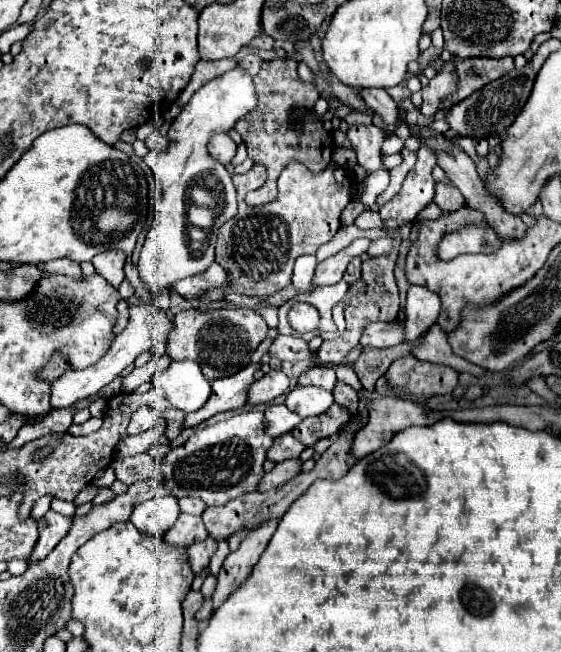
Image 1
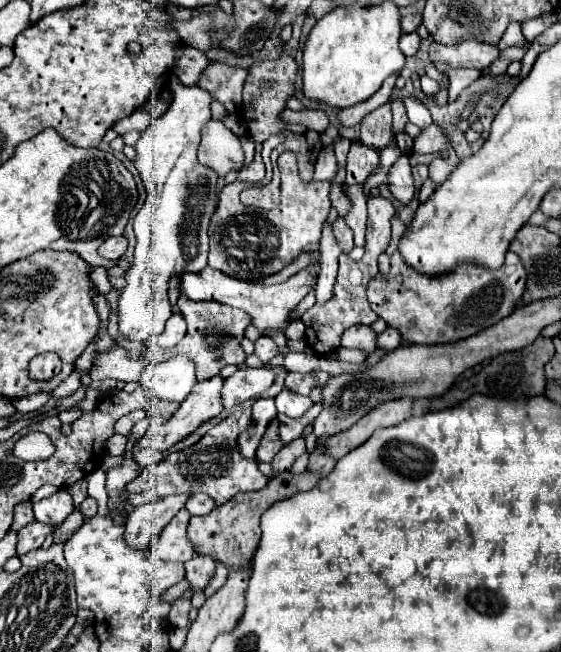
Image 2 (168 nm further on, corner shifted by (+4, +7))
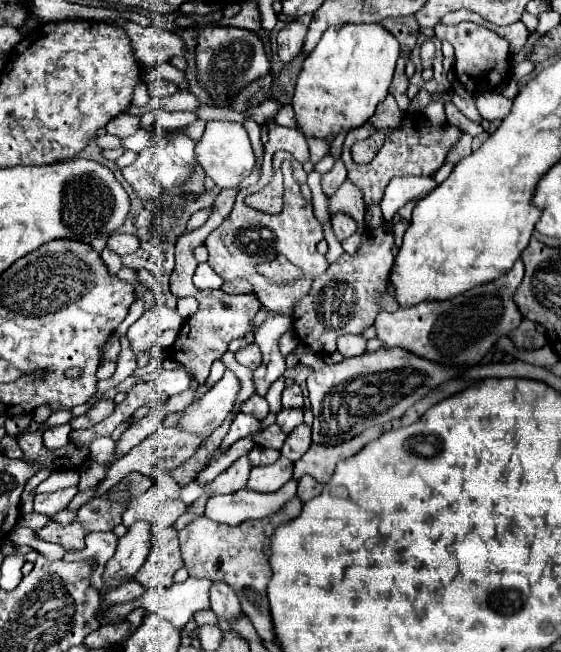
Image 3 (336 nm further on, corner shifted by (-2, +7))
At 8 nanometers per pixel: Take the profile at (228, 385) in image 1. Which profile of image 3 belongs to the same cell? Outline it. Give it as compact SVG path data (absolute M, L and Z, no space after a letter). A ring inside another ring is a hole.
M176 425L174 427L162 427L158 431L154 431L152 435L148 435L140 445L136 445L128 455L120 457L110 469L108 469L108 475L98 483L96 487L96 493L94 497L98 495L104 495L110 487L114 487L116 483L120 483L126 475L130 473L142 473L150 479L160 479L162 475L168 475L172 469L184 465L184 461L188 461L194 451L196 451L196 443L200 443L200 439L192 439L192 435L184 435L184 431L176 431Z

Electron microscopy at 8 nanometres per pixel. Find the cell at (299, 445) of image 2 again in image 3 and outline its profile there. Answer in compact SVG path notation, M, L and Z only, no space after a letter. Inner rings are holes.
M302 423L296 427L296 431L292 431L282 447L282 455L288 457L290 461L298 461L310 447L310 425Z

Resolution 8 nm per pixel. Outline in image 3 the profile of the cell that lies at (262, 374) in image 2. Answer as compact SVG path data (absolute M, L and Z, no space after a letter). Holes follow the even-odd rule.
M226 371L224 377L208 393L204 393L190 407L186 407L186 411L178 419L178 425L184 431L196 433L206 441L210 433L220 427L232 411L238 389L238 379L234 377L234 373Z

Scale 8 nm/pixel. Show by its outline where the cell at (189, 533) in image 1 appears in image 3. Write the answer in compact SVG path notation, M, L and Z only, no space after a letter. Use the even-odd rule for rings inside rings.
M168 527L156 533L146 563L134 575L134 579L144 587L170 587L172 575L184 565L180 549L178 549L178 533Z

